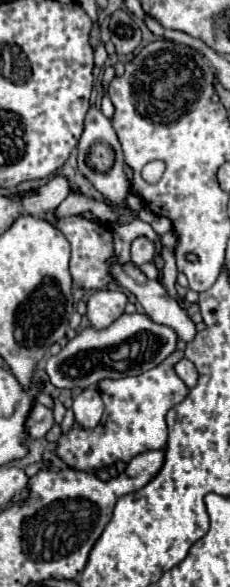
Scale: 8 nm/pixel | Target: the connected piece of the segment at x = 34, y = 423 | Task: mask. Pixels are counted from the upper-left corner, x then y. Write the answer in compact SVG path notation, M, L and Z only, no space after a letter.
M33 403L29 415L27 415L27 421L25 421L25 429L27 429L27 435L29 439L41 439L45 437L45 433L51 429L53 425L53 413L51 409L39 405L39 403Z

